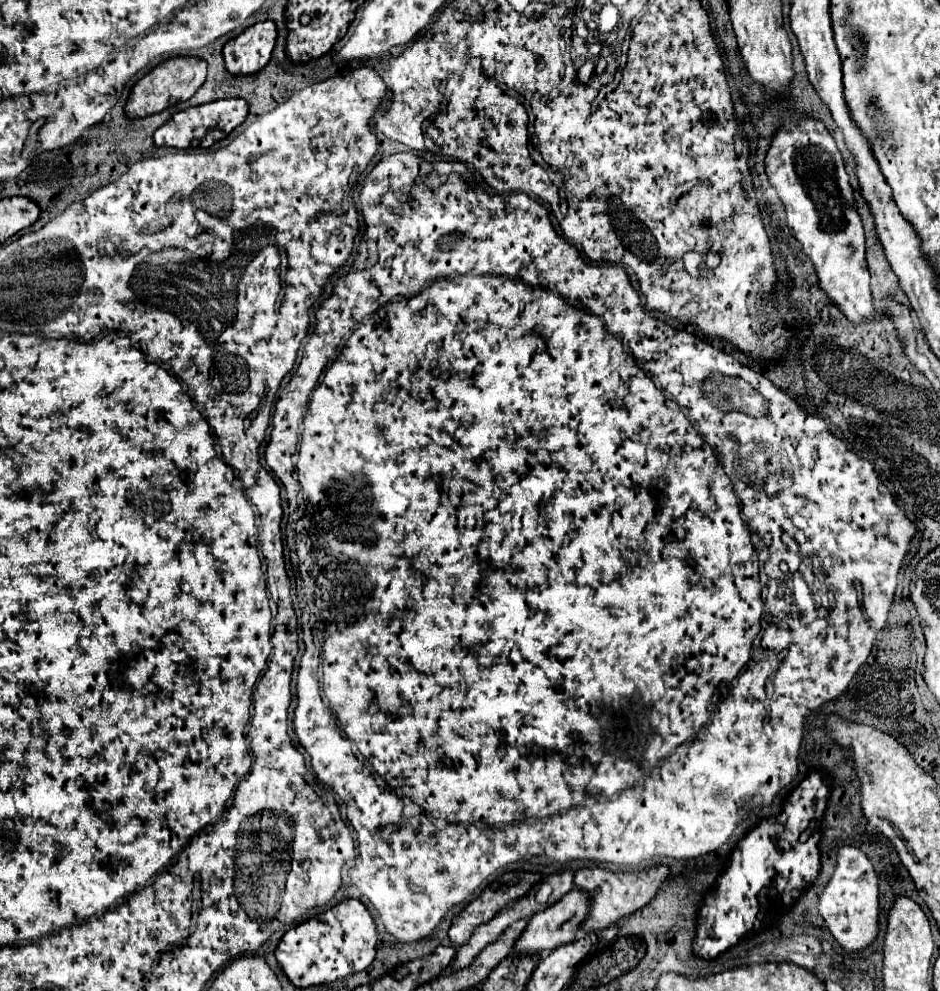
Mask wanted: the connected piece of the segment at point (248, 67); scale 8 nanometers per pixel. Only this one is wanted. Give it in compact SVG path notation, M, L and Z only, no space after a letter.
M272 21L256 23L224 45L224 65L232 75L258 73L270 61L276 41L276 27Z

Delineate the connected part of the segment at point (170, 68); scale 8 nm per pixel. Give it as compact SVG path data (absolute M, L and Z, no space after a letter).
M172 57L150 69L132 89L124 107L126 117L138 119L138 117L148 117L154 113L160 113L176 103L188 101L196 89L204 83L206 79L206 61L198 57Z

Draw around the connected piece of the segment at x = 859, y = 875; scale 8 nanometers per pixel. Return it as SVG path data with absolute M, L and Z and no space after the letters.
M842 845L836 853L836 869L822 895L818 897L818 911L836 941L848 951L860 951L878 935L878 877L868 857L852 847Z

